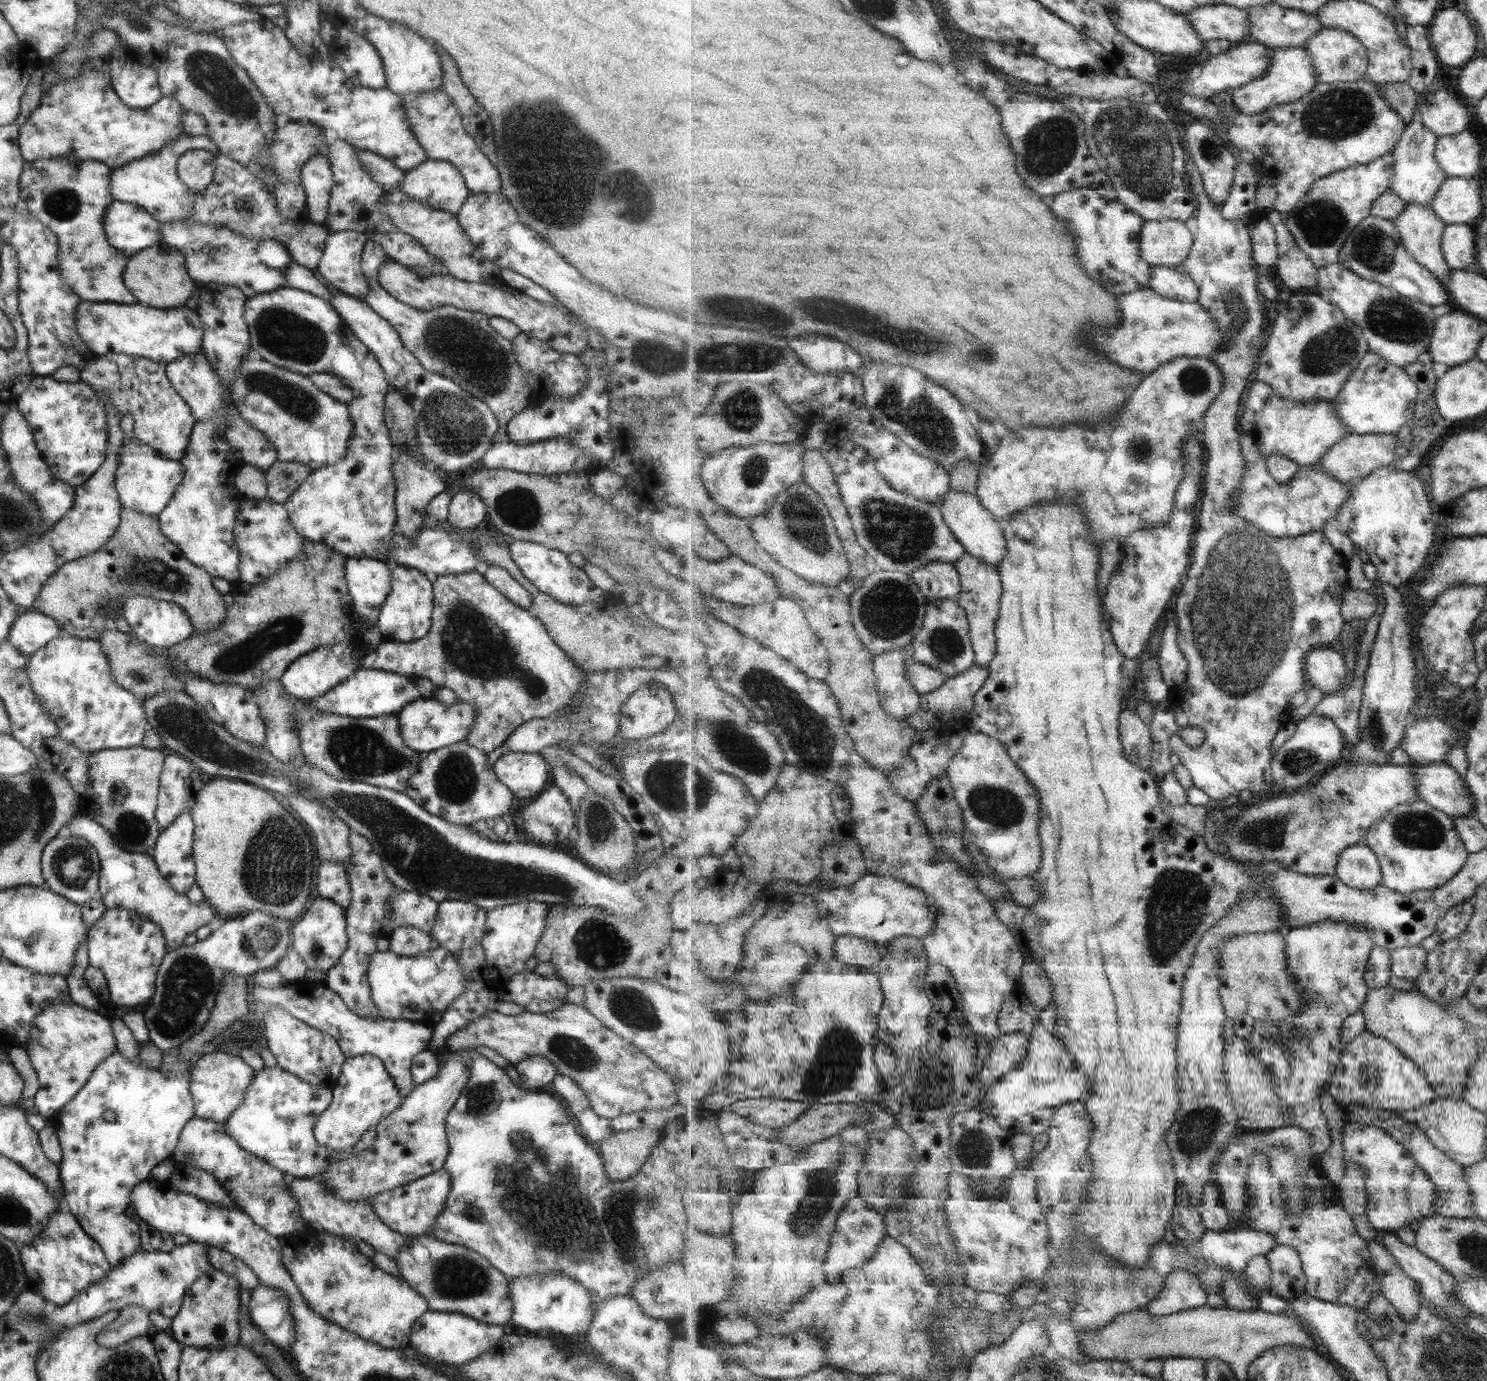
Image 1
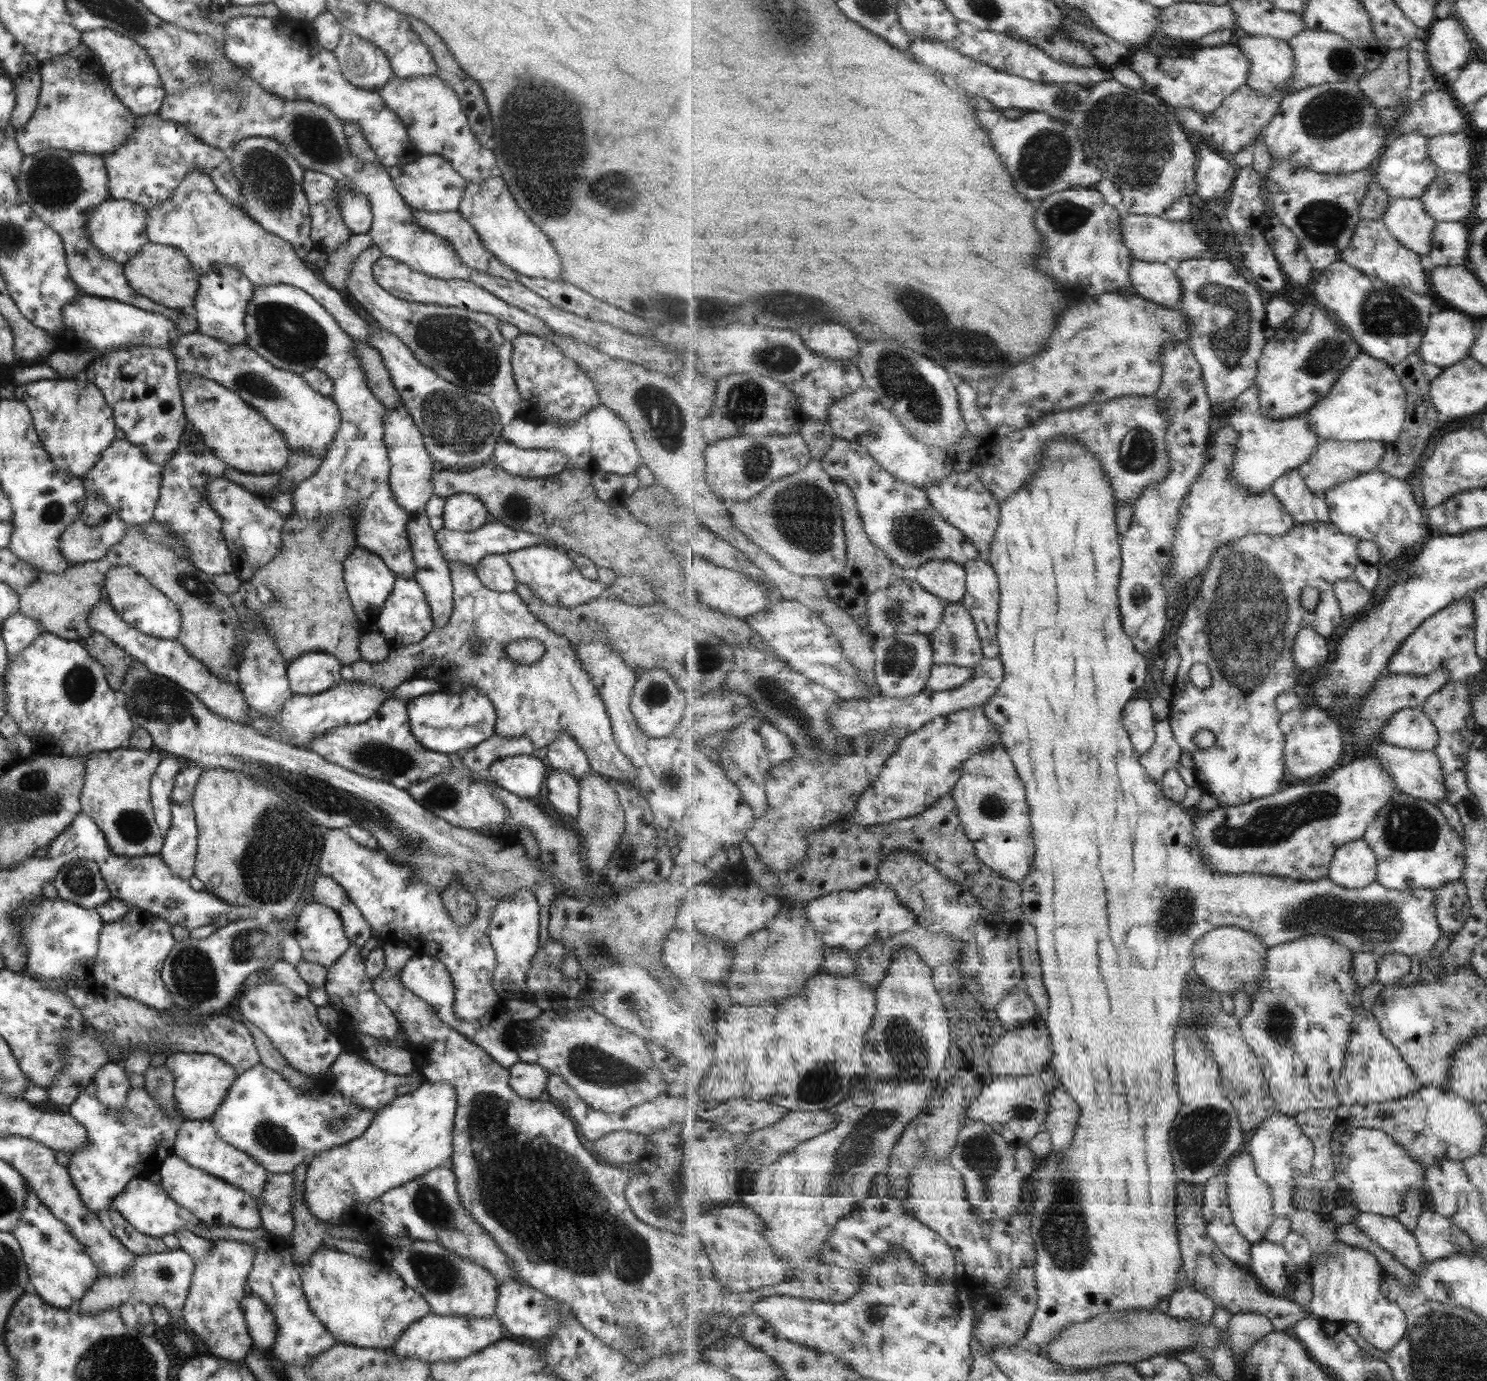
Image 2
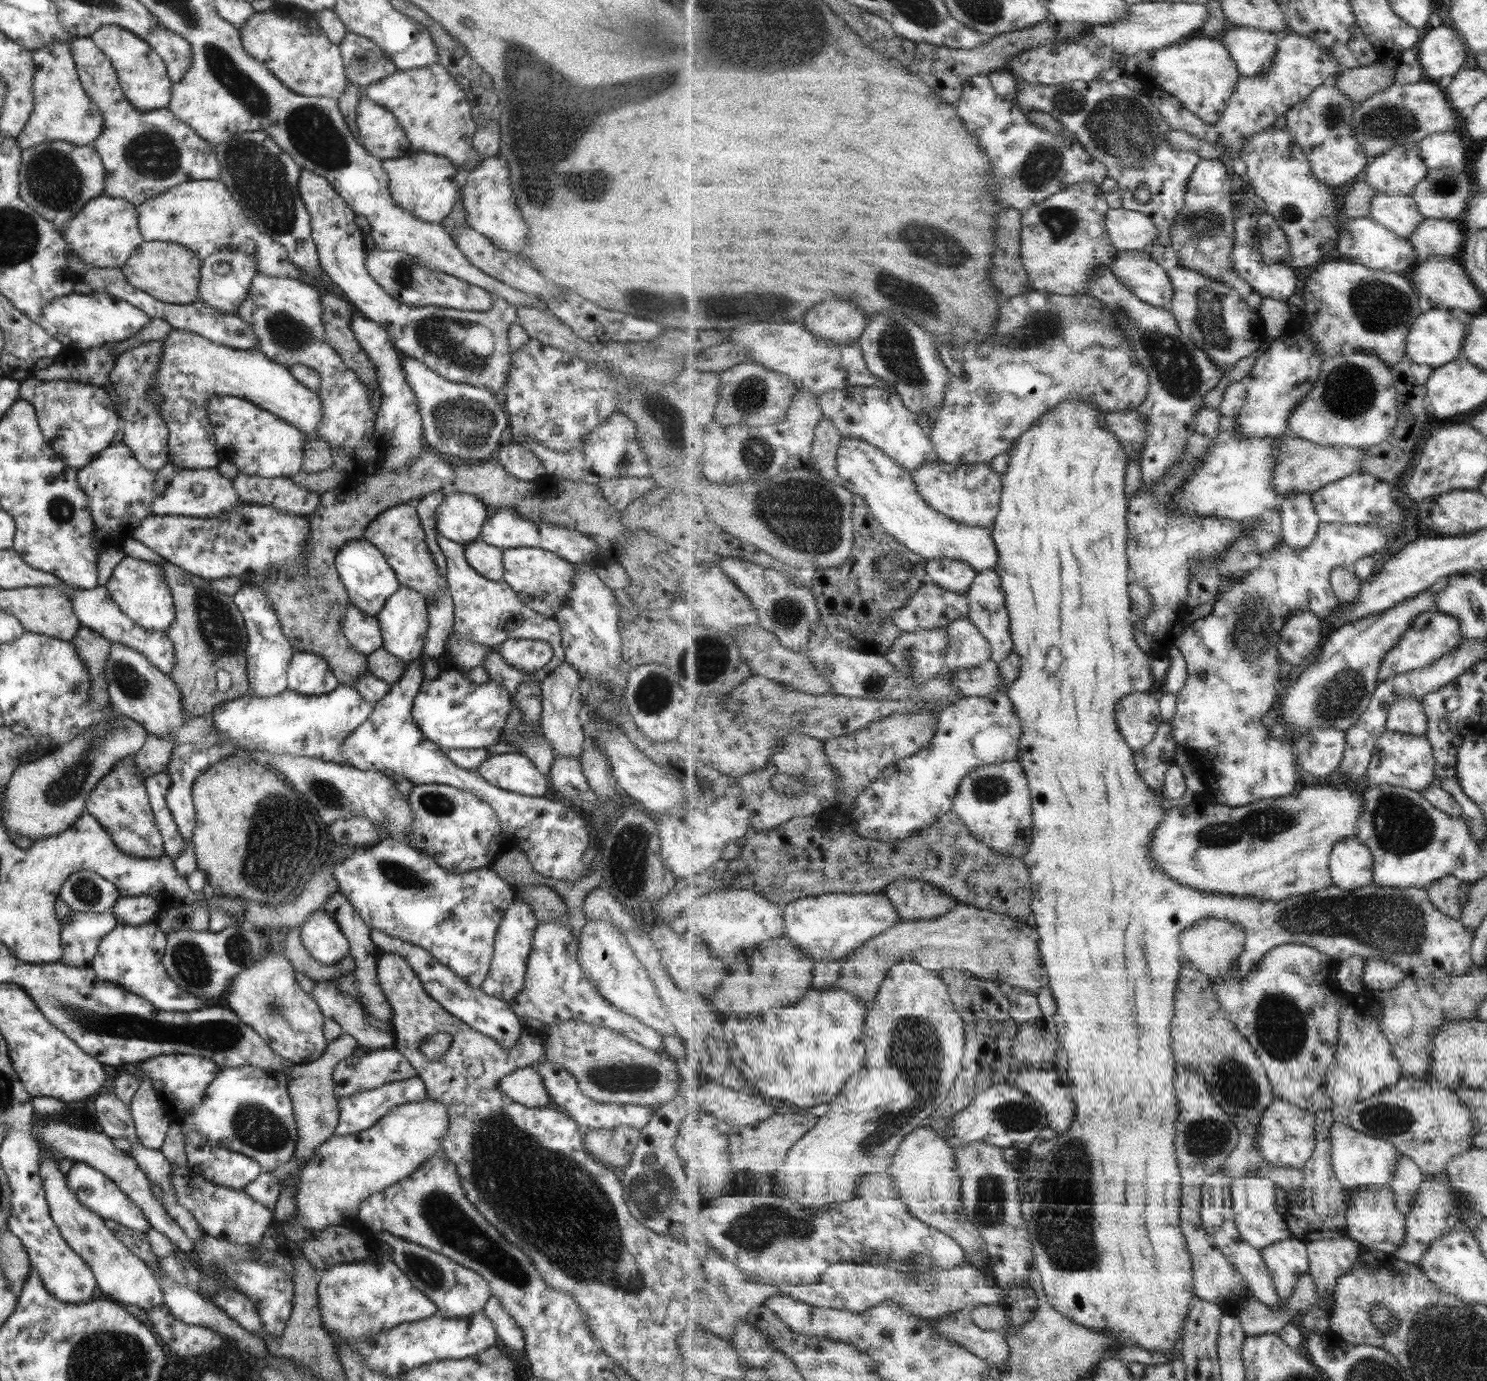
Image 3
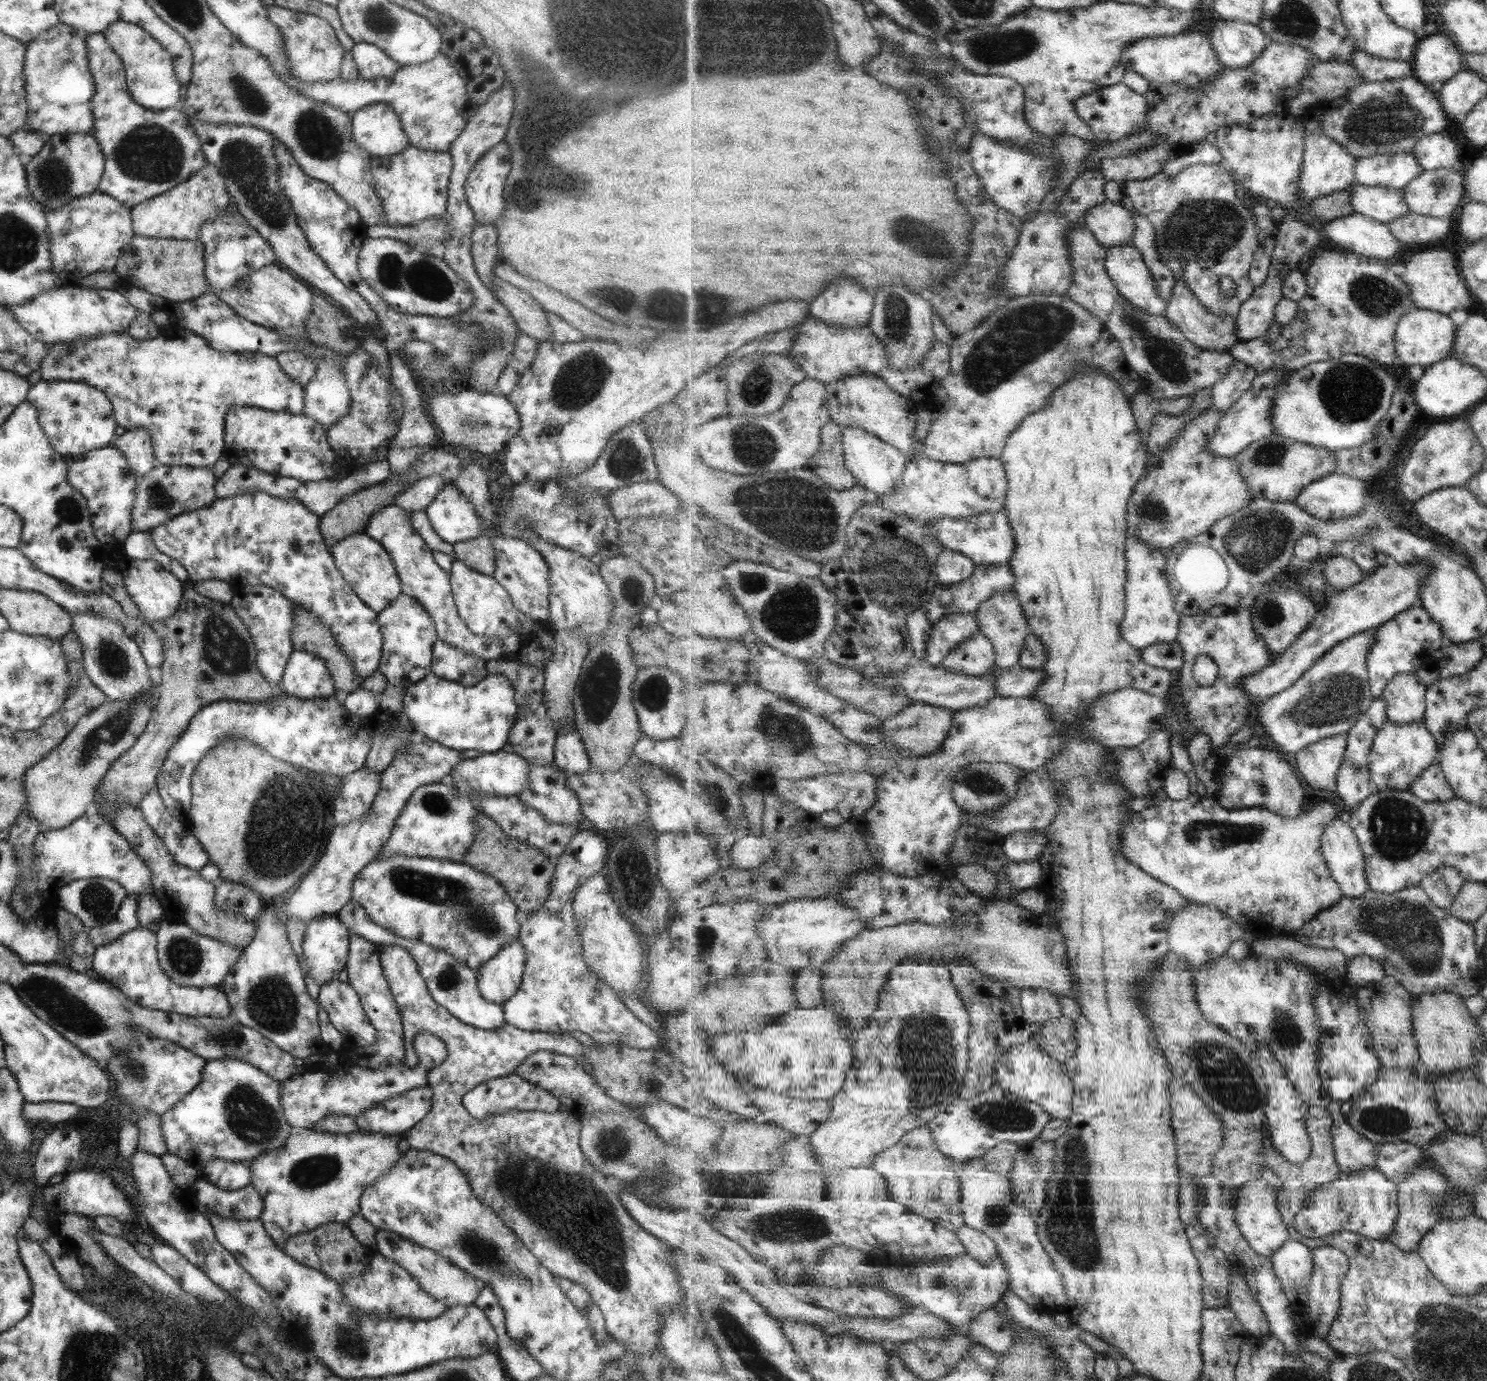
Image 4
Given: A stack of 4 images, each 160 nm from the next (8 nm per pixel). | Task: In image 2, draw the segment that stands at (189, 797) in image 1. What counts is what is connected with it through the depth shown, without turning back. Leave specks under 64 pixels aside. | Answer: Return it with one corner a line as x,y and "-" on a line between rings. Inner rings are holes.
167,753
161,758
153,777
151,777
149,790
152,813
163,836
170,825
170,797
173,779
181,770
182,765
181,758

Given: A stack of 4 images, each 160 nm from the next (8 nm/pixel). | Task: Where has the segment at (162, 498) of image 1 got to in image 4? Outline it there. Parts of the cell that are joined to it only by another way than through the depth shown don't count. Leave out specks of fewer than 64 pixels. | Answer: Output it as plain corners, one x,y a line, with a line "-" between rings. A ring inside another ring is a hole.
113,446
93,449
82,459
68,462
68,483
86,500
95,538
103,547
121,544
132,531
131,509
135,500
138,478
129,470
124,454

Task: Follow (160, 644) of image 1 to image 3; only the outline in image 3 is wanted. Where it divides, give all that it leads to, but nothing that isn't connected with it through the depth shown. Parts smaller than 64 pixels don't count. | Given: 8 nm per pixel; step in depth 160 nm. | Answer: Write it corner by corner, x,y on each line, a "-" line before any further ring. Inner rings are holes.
125,555
112,569
105,585
111,600
133,624
144,629
165,631
174,619
174,603
157,564

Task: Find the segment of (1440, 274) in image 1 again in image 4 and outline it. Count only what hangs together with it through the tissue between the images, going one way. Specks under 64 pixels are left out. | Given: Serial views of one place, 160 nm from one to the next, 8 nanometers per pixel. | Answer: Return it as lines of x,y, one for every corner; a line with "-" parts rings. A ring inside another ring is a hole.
1355,182
1352,185
1352,205
1355,212
1371,219
1377,219
1380,223
1393,222
1402,216
1412,212
1408,202
1405,202
1404,191
1389,186
1365,186

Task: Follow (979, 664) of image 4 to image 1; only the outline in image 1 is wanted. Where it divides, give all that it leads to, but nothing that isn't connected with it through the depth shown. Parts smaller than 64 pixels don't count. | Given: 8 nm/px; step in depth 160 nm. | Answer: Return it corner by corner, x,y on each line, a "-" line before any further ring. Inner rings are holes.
938,598
928,603
923,628
914,636
912,646
913,656
919,662
940,670
949,678
959,676
976,664
968,614
957,599

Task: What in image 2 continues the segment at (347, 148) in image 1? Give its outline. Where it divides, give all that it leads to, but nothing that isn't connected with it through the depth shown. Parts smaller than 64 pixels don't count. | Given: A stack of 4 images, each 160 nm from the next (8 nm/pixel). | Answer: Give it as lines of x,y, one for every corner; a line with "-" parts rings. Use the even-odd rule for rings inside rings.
347,181
334,186
336,205
341,222
351,234
366,234
372,221
372,212
367,196
352,191

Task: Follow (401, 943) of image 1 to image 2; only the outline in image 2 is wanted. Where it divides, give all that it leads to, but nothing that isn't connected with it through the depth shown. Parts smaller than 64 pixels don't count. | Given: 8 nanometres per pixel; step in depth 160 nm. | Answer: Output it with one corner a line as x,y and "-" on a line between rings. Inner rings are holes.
386,940
381,947
384,952
386,968
379,975
379,978
372,980
373,992
379,996
379,999
395,1015
399,1028
406,1032
409,1043
406,1044
405,1050
412,1056
413,1068
423,1075
423,1081
430,1083
448,1082
455,1089
456,1109
452,1122
452,1153
450,1156
452,1167
450,1169
454,1174
459,1205
469,1213
469,1217
473,1218
473,1221
479,1227
483,1228
485,1233
489,1234
496,1247
505,1254
519,1282
542,1292
550,1299
565,1304
574,1313
579,1324
587,1332
594,1338
601,1340
605,1345
613,1347
616,1351
624,1354
626,1359
629,1359
636,1365
645,1365
653,1357
664,1354
703,1354
714,1348
717,1344
722,1343
726,1337
731,1337
733,1322
736,1322
737,1318
742,1314
751,1311
752,1306
757,1304
760,1298
769,1295
783,1295
779,1294
777,1285
760,1287
757,1290
750,1290
749,1292
735,1292
731,1290
716,1279
717,1275
713,1271
713,1261
709,1259
709,1254
707,1254
702,1241
691,1231
685,1231
683,1234
673,1234
665,1232
665,1230
659,1230
659,1228
653,1228
653,1226
647,1226
647,1224
643,1224
643,1222
637,1220
637,1217
632,1214
624,1198
626,1184
635,1172
612,1168
610,1165
608,1166
595,1161
591,1157
591,1154
583,1149
581,1142
579,1142
579,1136
577,1136
577,1132
575,1131
576,1126
574,1122
571,1118
563,1116
564,1111
562,1109
559,1109
551,1101
529,1100
520,1097
509,1086
508,1069
499,1066
484,1050
481,1050
476,1044
469,1042
465,1036
461,1036
456,1030
443,1024
430,1006
409,993
409,991
403,989
396,979
396,974
412,956
417,954
416,951
407,945
398,946
392,940

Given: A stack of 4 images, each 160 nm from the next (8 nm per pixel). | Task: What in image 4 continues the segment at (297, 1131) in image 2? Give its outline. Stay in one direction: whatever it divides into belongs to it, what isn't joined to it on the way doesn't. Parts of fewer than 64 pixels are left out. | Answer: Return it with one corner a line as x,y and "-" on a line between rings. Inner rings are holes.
233,1058
207,1060
201,1073
201,1082
190,1090
178,1103
166,1110
161,1119
161,1132
166,1152
182,1158
200,1172
207,1159
225,1159
231,1162
249,1162
268,1152
279,1150
293,1128
285,1120
280,1103
280,1082
261,1072
248,1062
-
420,1086
362,1110
354,1116
354,1125
361,1132
388,1135
406,1132
427,1114
431,1101
431,1089

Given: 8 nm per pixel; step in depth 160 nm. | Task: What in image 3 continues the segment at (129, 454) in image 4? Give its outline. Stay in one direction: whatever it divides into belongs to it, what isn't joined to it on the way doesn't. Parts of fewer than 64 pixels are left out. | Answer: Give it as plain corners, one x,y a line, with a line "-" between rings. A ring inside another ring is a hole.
151,340
128,348
116,356
113,370
109,372
106,393
123,422
121,442
130,450
133,458
146,469
157,471
168,463
168,428
160,412
148,401
148,388
155,381
163,354
162,341

